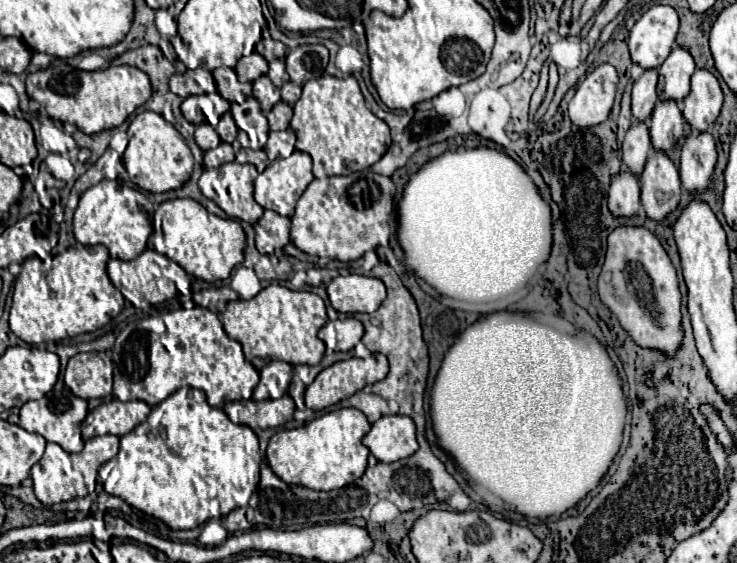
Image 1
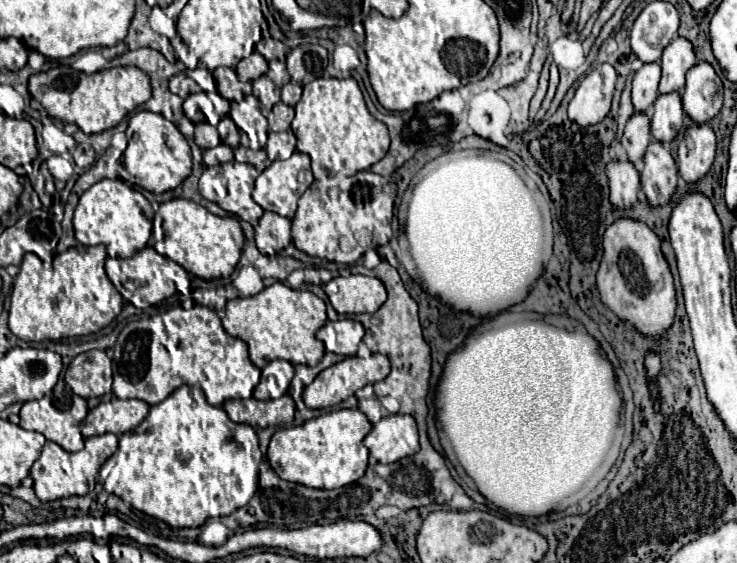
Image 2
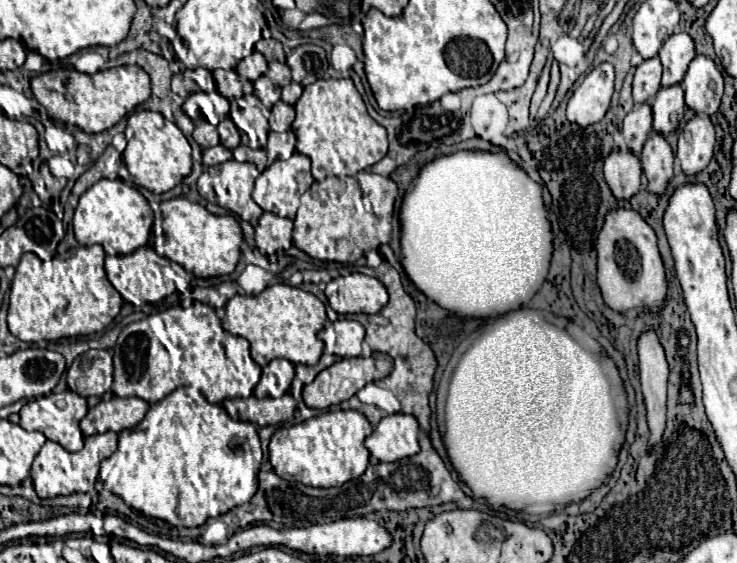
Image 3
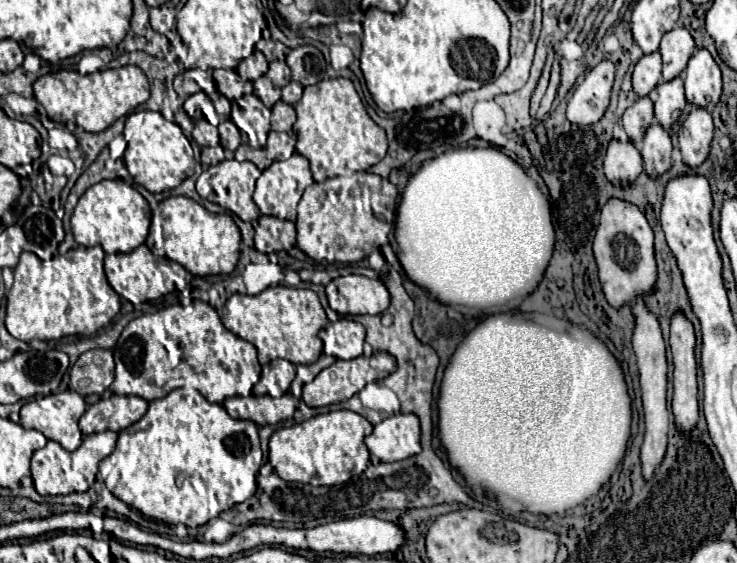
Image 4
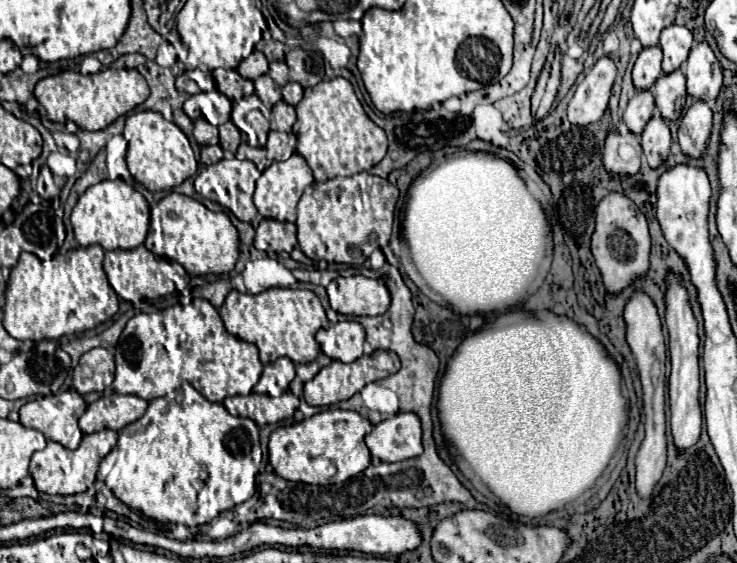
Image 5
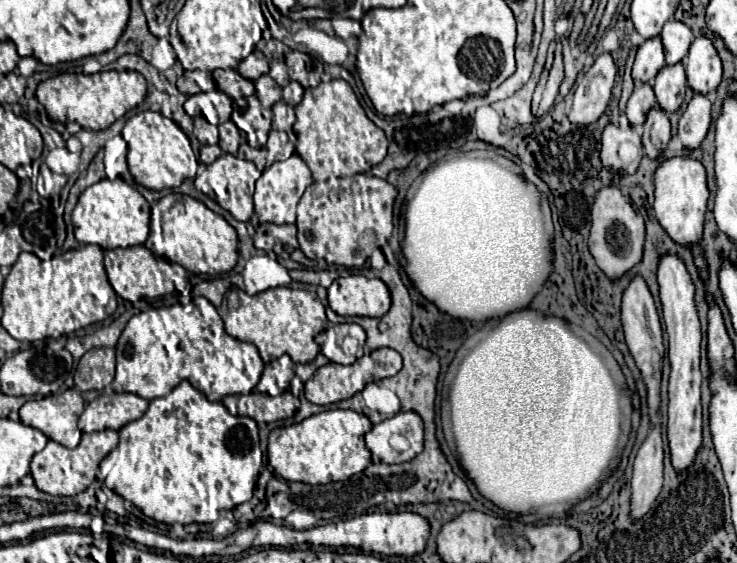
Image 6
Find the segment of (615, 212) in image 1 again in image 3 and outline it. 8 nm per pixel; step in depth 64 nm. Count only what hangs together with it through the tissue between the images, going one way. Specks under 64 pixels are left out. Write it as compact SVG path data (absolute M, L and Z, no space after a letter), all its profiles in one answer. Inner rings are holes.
M614 150L604 162L604 176L616 200L628 200L640 190L642 168L632 152Z

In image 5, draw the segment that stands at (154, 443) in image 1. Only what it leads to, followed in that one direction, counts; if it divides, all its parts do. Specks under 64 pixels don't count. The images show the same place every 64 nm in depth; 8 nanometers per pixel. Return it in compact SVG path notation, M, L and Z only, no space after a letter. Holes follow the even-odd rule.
M184 384L182 388L174 390L172 394L168 396L162 396L162 398L156 398L148 404L148 410L146 414L128 424L124 430L118 432L118 442L116 448L114 448L99 465L99 472L108 472L106 479L104 480L106 486L114 492L116 498L120 498L126 506L130 508L136 508L140 510L142 514L146 514L148 518L154 518L158 522L174 522L174 524L186 524L186 526L200 526L200 524L208 524L210 520L214 520L220 512L224 510L230 510L234 508L236 504L242 504L246 502L254 492L256 492L256 474L258 474L258 468L262 462L262 450L260 446L259 438L259 426L250 420L250 418L236 418L232 414L228 414L228 410L222 406L222 404L216 404L216 402L208 402L198 390L194 390L190 384Z

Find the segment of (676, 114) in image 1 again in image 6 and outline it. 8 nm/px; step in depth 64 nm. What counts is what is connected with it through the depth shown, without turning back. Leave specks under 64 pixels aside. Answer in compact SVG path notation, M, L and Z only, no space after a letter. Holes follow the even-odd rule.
M682 64L664 66L660 74L654 78L652 90L656 94L658 106L664 108L666 114L676 112L686 96L686 74Z

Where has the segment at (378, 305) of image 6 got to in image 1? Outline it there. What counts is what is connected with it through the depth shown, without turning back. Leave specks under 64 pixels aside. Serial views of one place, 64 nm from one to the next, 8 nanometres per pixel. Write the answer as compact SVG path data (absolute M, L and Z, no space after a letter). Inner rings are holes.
M360 274L336 276L326 286L330 304L334 310L352 314L352 312L374 312L384 302L384 284L378 278L368 278Z

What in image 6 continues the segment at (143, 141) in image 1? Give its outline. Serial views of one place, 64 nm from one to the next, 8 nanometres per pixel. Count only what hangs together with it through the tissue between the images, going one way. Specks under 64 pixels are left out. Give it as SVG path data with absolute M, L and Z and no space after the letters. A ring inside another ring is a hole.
M144 110L126 120L122 136L128 144L128 168L134 180L148 190L164 190L178 188L186 178L196 176L196 156L192 152L188 136L180 130L180 126L162 116L160 112Z

